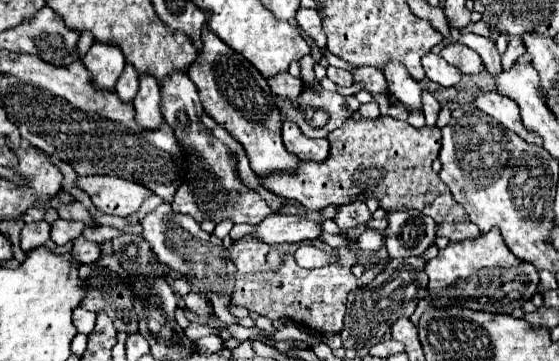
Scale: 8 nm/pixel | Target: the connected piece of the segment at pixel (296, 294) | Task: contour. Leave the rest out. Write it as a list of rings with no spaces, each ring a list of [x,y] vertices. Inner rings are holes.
[[[246,235],[238,241],[232,243],[230,259],[236,265],[236,285],[232,293],[232,303],[238,307],[244,307],[248,311],[254,311],[258,315],[264,315],[268,319],[280,319],[280,317],[290,317],[294,323],[306,325],[314,333],[340,333],[344,325],[344,313],[346,313],[346,297],[350,289],[356,285],[368,285],[376,275],[380,275],[386,265],[390,263],[388,259],[380,259],[378,263],[370,265],[368,271],[362,277],[356,277],[350,269],[356,263],[356,253],[350,247],[340,247],[340,249],[328,249],[342,259],[338,265],[322,267],[322,269],[302,269],[294,261],[294,251],[300,245],[266,245],[264,241],[254,241],[254,237]],[[270,251],[280,251],[284,257],[284,263],[278,269],[272,269],[266,263],[266,255]]]

